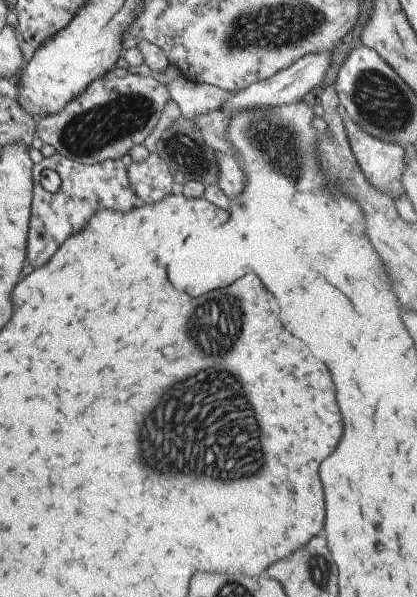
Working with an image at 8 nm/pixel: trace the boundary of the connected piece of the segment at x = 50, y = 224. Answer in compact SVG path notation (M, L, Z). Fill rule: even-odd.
M56 152L55 155L44 157L40 163L33 166L32 179L33 195L26 245L28 261L34 267L44 265L67 238L82 232L97 211L112 209L126 213L143 205L136 193L131 190L126 167L121 160L108 159L93 165L81 165ZM45 169L55 171L61 179L61 187L55 193L46 191L40 183L42 171Z

